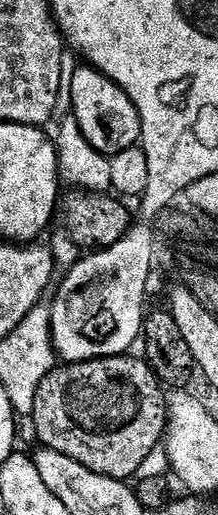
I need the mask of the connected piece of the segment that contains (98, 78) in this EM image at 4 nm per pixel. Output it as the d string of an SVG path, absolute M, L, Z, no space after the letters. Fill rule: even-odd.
M81 65L68 75L68 99L70 95L70 107L72 117L80 125L80 133L88 137L88 145L100 153L113 157L126 149L139 146L142 138L142 122L136 105L104 73L89 65Z

